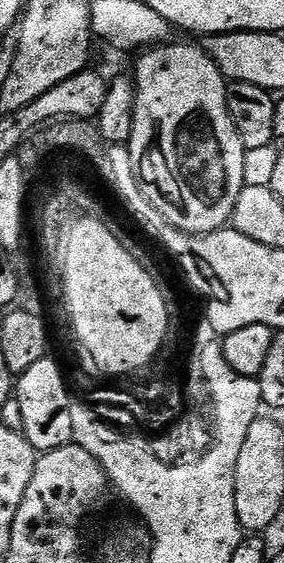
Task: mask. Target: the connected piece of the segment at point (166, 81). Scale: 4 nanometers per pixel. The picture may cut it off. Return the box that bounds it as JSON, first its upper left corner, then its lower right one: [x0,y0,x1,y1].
[129,42,247,236]

